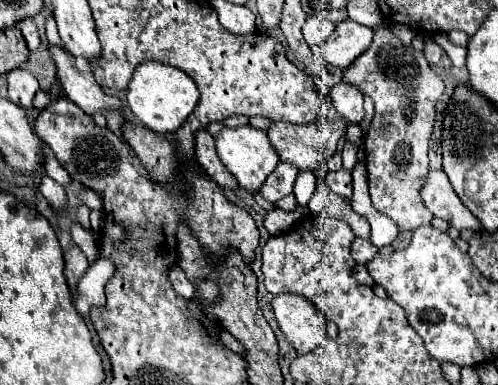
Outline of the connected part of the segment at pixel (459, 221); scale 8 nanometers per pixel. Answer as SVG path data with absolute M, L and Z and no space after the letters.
M434 168L428 170L426 182L420 188L420 198L422 198L424 206L436 218L446 220L450 226L454 226L458 230L462 230L462 228L478 230L480 228L480 222L462 204L462 200L454 192L454 188L452 188L452 184L450 184L450 180L442 168L440 170L434 170Z

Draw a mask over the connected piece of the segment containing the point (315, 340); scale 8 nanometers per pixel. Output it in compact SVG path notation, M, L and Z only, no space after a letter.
M280 294L280 296L274 296L272 310L274 310L276 322L278 322L284 338L294 346L294 350L298 354L308 354L316 346L320 346L320 344L324 344L328 340L324 318L314 310L314 306L312 306L312 302L308 298L298 296L298 294Z

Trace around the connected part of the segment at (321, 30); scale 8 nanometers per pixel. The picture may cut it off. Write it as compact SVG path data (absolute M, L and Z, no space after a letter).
M310 16L310 18L304 22L304 26L302 26L304 40L306 40L310 46L318 46L318 44L322 44L332 32L334 32L334 24L328 22L326 18Z

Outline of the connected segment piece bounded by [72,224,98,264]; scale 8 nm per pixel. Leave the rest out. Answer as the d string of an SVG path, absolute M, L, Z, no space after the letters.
M74 224L72 226L72 240L76 242L76 246L86 254L86 258L88 258L88 262L90 264L94 264L98 258L98 248L96 248L96 244L94 244L94 240L92 240L92 234L84 230L80 224Z

